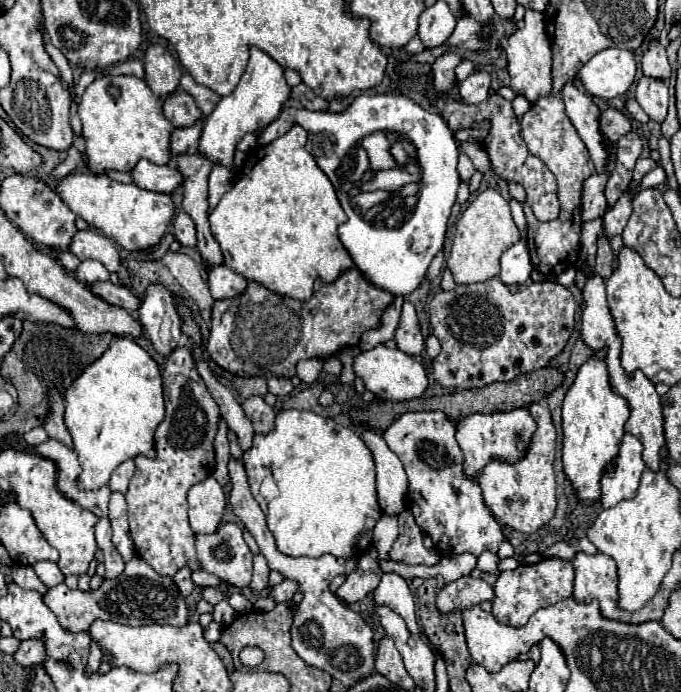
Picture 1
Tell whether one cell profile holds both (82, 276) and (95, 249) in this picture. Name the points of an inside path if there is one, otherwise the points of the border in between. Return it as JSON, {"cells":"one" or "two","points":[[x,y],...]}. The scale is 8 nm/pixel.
{"cells":"two","points":[[80,261],[88,259],[98,260],[99,262],[101,262],[101,264],[103,264],[103,266],[105,266],[105,268],[110,273]]}

